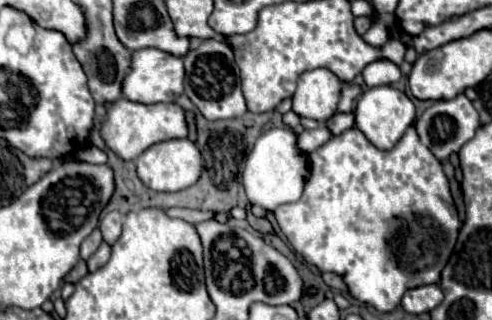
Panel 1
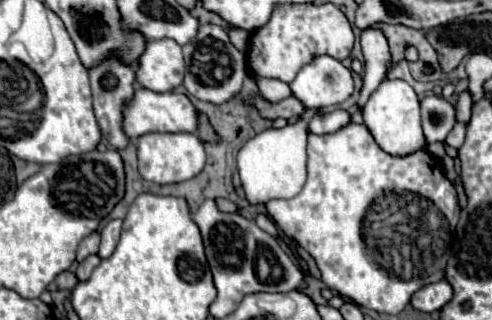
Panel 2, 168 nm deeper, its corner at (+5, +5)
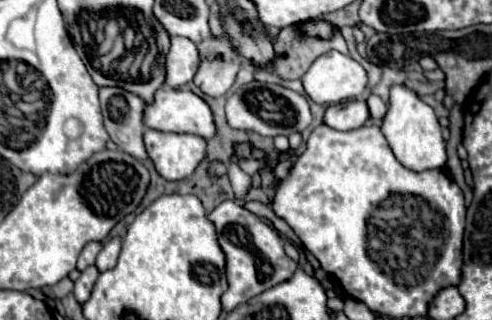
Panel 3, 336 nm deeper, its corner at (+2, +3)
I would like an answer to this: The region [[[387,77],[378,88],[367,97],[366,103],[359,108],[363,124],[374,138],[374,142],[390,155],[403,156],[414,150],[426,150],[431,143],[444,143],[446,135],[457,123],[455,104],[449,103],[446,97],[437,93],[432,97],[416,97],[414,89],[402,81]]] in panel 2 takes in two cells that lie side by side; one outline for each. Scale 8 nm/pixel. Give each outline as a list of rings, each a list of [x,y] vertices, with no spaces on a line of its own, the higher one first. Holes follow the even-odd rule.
[[[387,77],[380,82],[378,88],[367,97],[366,103],[359,108],[363,124],[374,138],[374,142],[390,155],[403,156],[414,150],[426,150],[427,144],[423,136],[420,113],[420,95],[416,97],[414,89],[402,81]]]
[[[437,93],[432,97],[420,97],[420,113],[423,136],[427,146],[431,143],[444,143],[446,135],[457,123],[455,104],[449,103],[446,97]]]

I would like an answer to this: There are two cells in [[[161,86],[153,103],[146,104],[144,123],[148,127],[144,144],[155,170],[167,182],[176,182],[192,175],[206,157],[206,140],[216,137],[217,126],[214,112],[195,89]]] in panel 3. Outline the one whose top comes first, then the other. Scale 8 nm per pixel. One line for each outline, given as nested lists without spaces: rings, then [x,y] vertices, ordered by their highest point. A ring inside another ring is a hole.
[[[161,86],[155,94],[153,103],[146,104],[145,125],[150,129],[157,129],[157,131],[193,134],[203,137],[205,140],[216,137],[218,130],[211,106],[196,94],[195,89],[191,88],[191,91],[185,91],[188,89]]]
[[[148,128],[144,144],[155,170],[167,182],[186,179],[206,157],[206,140],[193,134]]]

